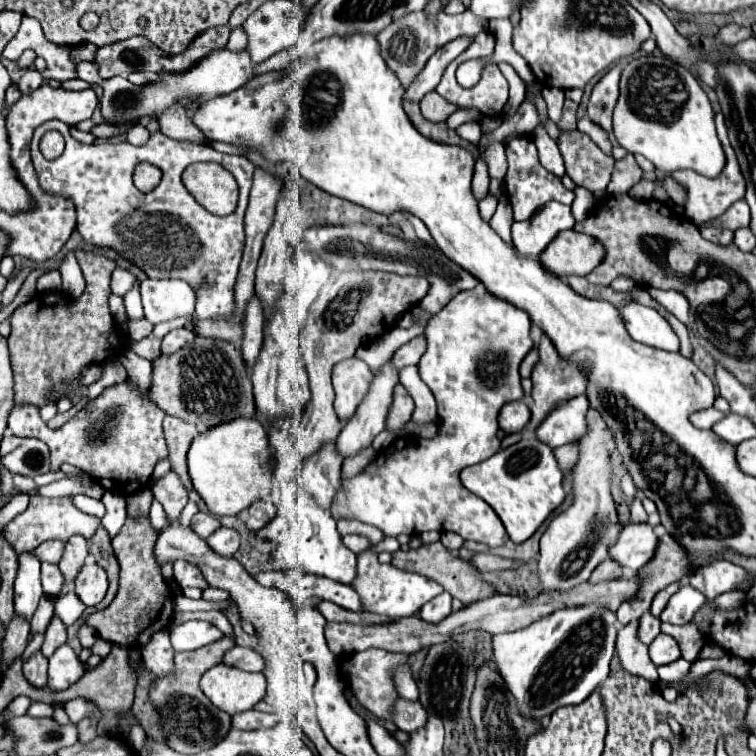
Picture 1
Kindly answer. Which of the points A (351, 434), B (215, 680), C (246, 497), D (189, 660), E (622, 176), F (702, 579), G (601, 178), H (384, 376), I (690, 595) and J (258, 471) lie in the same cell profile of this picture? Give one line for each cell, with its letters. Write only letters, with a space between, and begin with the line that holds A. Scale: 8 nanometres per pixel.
A H
B
C J
D
E
F
G
I

